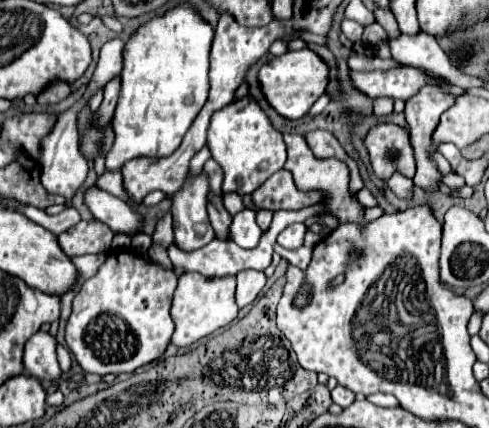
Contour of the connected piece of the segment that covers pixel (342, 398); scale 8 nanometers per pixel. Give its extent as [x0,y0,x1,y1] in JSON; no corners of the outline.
[331,385,355,409]

